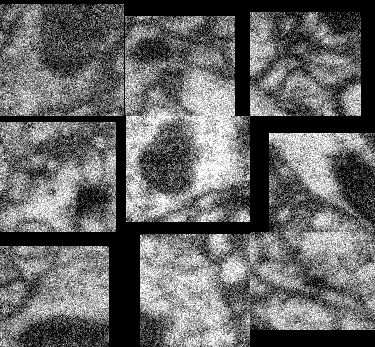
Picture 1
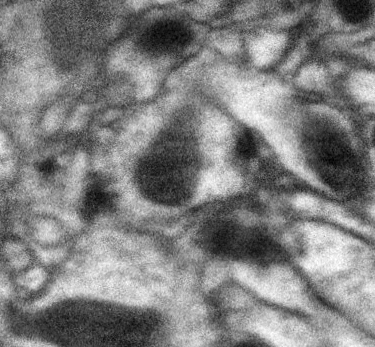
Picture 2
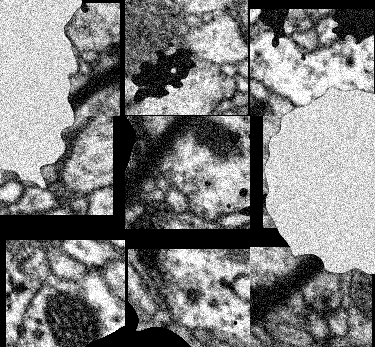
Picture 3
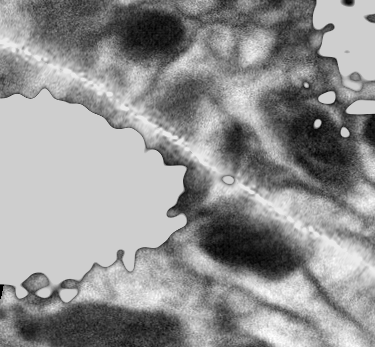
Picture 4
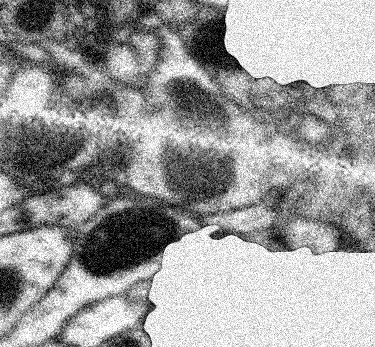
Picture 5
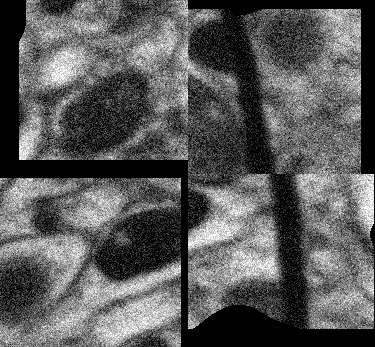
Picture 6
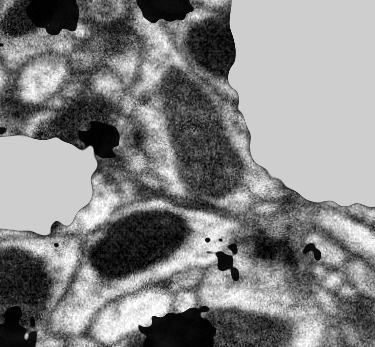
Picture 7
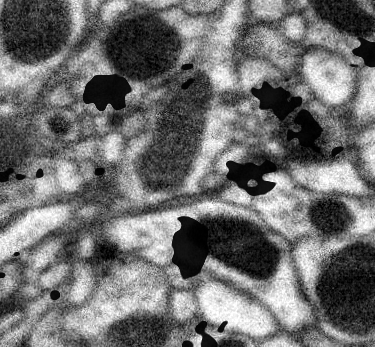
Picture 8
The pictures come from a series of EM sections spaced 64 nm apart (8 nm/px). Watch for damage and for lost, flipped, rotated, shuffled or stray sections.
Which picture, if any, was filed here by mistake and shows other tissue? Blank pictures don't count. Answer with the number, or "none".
3

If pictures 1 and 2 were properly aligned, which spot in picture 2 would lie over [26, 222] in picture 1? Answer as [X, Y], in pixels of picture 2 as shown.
[36, 216]

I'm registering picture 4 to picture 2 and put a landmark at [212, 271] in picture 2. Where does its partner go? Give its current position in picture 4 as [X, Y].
[222, 276]

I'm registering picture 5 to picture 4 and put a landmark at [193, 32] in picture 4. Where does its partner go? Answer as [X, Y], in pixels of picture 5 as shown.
[181, 39]

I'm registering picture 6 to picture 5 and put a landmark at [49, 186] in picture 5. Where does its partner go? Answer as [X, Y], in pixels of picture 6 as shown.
[69, 188]

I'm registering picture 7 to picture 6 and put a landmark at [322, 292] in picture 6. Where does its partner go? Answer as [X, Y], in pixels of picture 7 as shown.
[353, 303]

